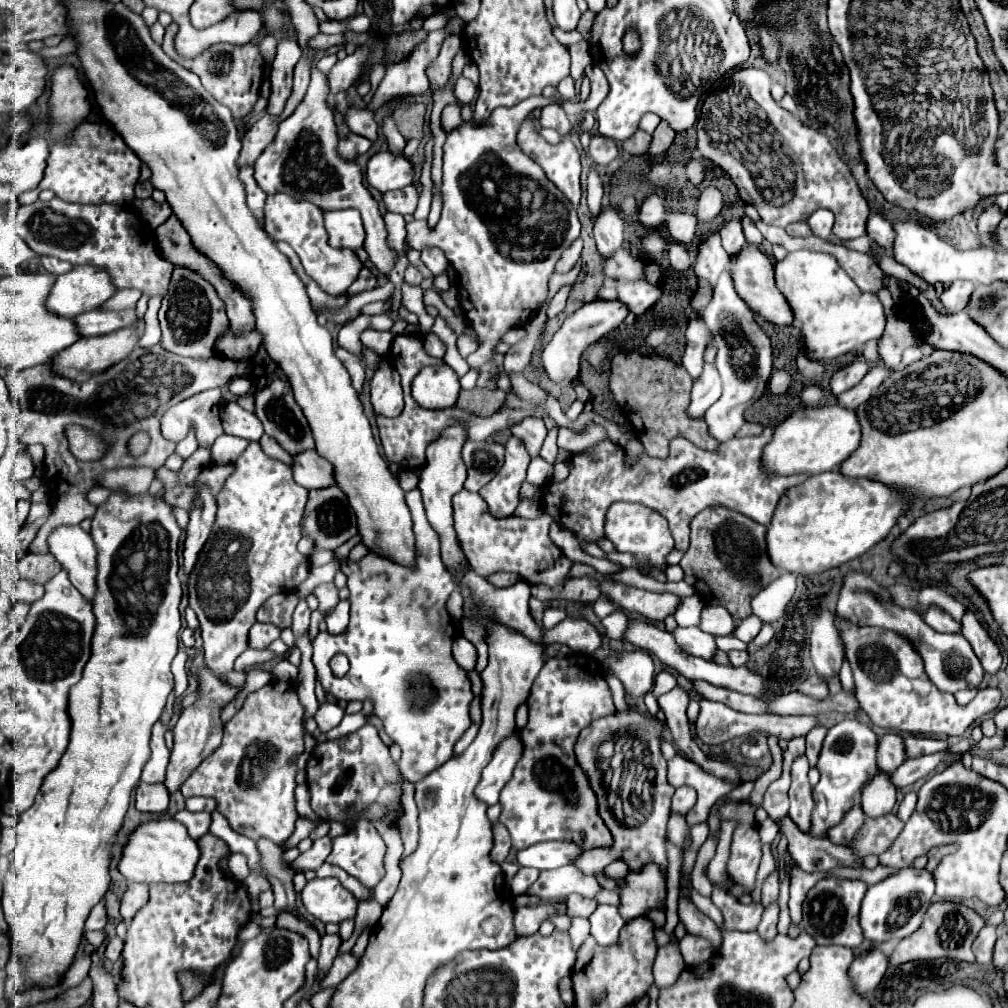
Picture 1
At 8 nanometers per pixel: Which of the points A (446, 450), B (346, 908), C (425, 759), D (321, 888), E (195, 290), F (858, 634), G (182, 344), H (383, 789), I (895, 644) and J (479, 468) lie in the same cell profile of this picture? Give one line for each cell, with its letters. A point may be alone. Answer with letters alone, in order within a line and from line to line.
A
B D
C
E G
F I
H
J

